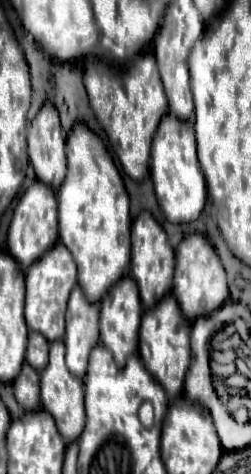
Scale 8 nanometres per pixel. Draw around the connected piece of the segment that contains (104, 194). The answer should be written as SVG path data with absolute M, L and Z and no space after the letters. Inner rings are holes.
M76 125L66 141L66 155L68 155L68 173L58 189L58 237L62 245L72 253L76 265L78 265L78 285L84 293L84 297L90 303L98 303L106 289L118 281L118 277L126 277L128 267L130 267L130 201L128 193L124 189L122 177L108 155L104 143L86 127L86 125Z

